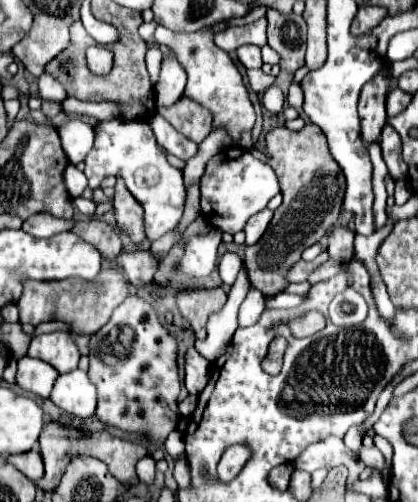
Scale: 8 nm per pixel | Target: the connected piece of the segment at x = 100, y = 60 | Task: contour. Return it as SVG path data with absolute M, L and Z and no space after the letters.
M89 48L85 52L87 58L87 68L97 74L97 76L105 76L111 70L113 64L113 54L107 48Z

